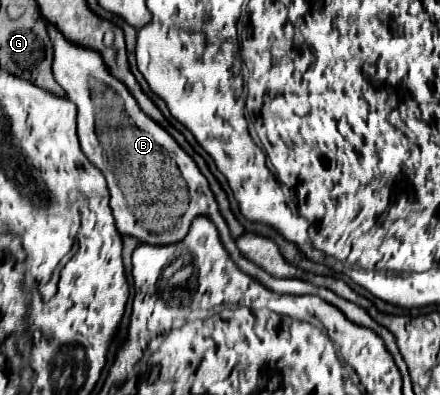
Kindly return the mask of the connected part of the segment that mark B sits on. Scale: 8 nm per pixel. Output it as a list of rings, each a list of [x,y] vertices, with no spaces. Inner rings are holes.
[[[47,25],[47,29],[55,47],[55,61],[53,61],[55,79],[67,91],[67,99],[75,103],[77,107],[77,135],[79,135],[81,149],[87,155],[87,159],[95,167],[99,167],[107,179],[107,187],[111,193],[111,209],[117,221],[117,229],[123,235],[135,237],[139,243],[145,243],[145,245],[173,245],[183,241],[195,217],[199,215],[209,217],[215,223],[227,253],[231,255],[231,259],[243,273],[257,279],[261,285],[265,285],[273,293],[317,295],[325,299],[327,303],[337,305],[337,309],[351,323],[375,331],[383,339],[387,351],[393,355],[395,365],[401,365],[403,359],[395,345],[395,337],[389,331],[385,331],[385,327],[377,325],[367,315],[365,309],[353,305],[351,301],[345,301],[343,297],[335,295],[329,289],[315,287],[307,281],[269,277],[269,273],[265,273],[263,269],[247,261],[239,253],[233,237],[229,235],[227,223],[217,209],[217,201],[209,189],[209,183],[201,175],[193,159],[175,143],[175,139],[165,129],[161,129],[155,121],[151,121],[149,117],[145,117],[145,113],[141,113],[139,105],[129,95],[127,87],[119,79],[109,75],[109,71],[105,69],[105,63],[101,61],[101,57],[97,57],[97,53],[93,53],[93,49],[77,49],[77,45],[69,45],[69,41],[65,41],[65,37],[61,37],[61,33],[53,29],[53,25]],[[117,111],[127,113],[129,127],[117,125],[113,117],[117,115]]]

